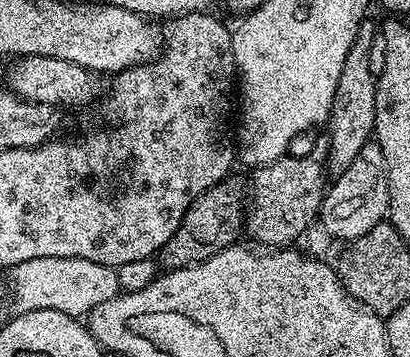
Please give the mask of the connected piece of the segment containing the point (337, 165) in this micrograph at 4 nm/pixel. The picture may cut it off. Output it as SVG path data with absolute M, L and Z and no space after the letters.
M367 19L358 26L358 34L348 51L348 59L344 59L344 67L340 70L340 83L336 83L336 95L332 99L330 108L330 150L325 150L324 164L326 172L331 178L337 178L348 170L352 159L356 158L360 149L372 141L374 135L374 120L376 119L376 65L370 62L370 52L376 49L376 25Z

